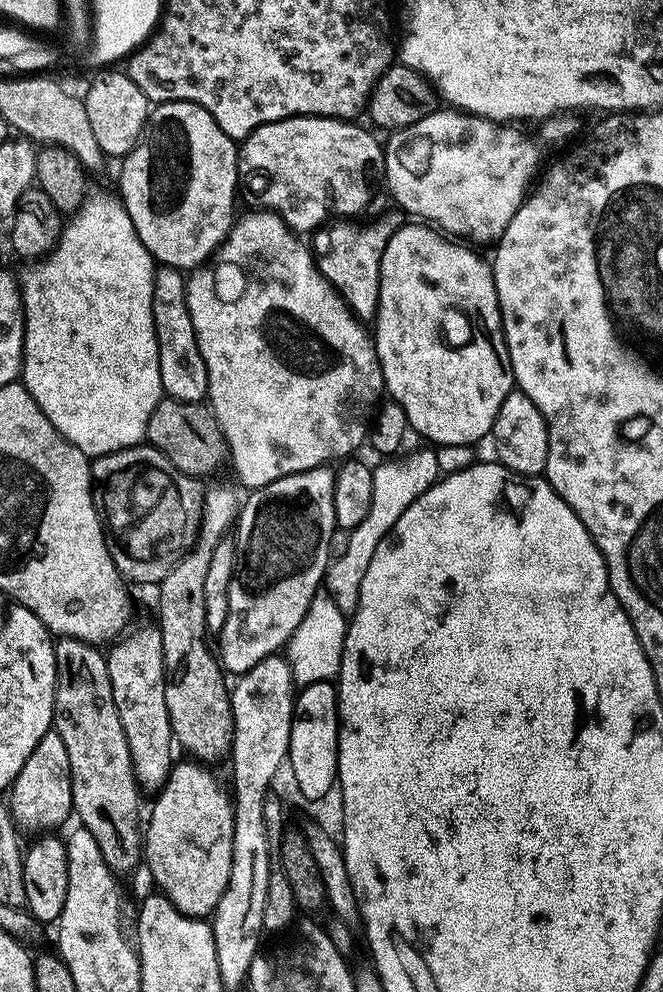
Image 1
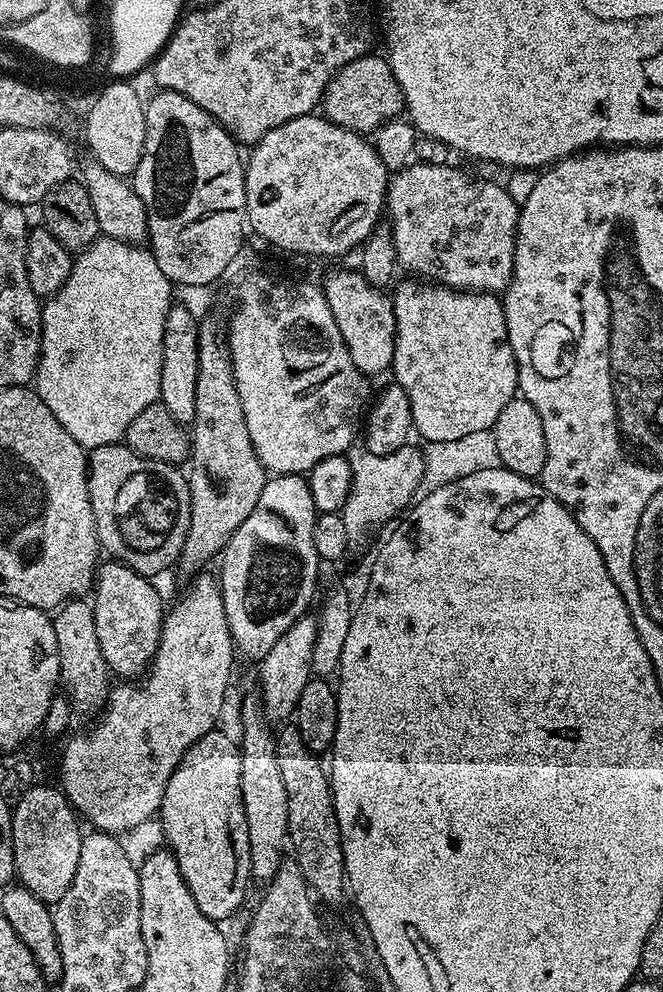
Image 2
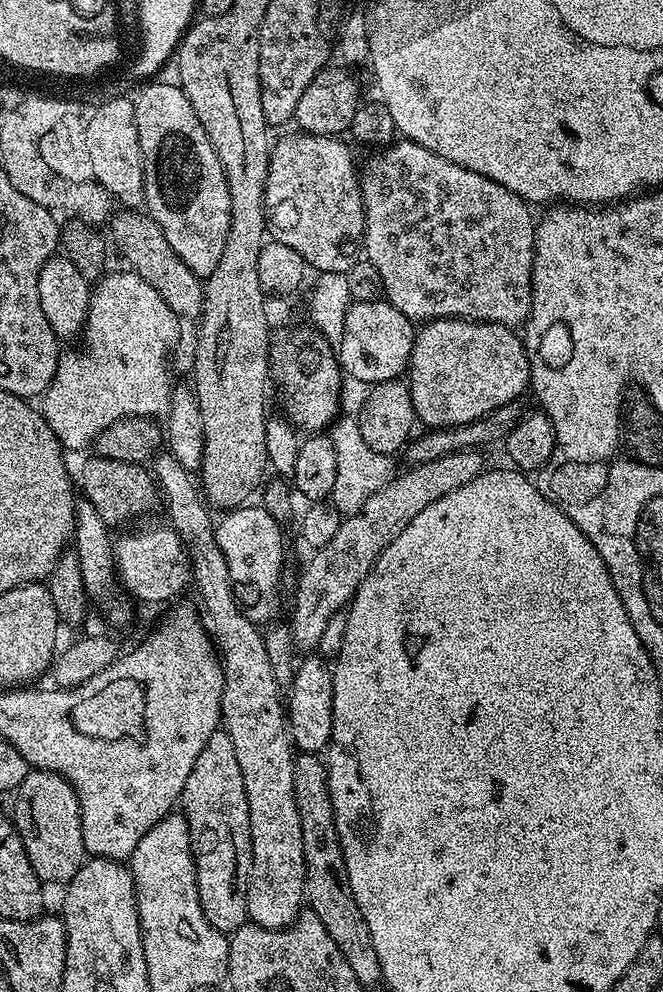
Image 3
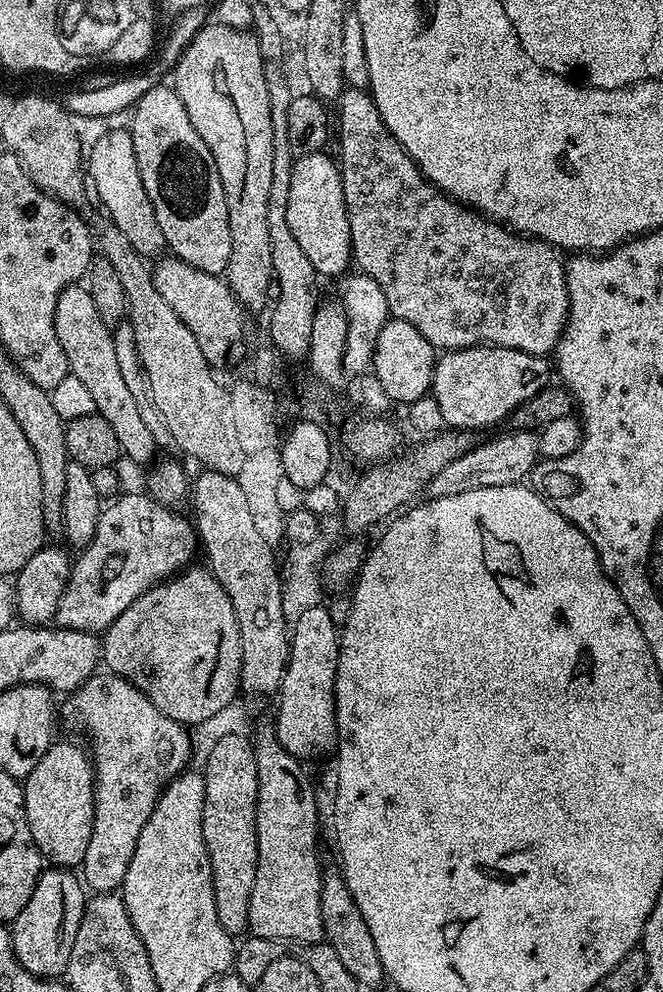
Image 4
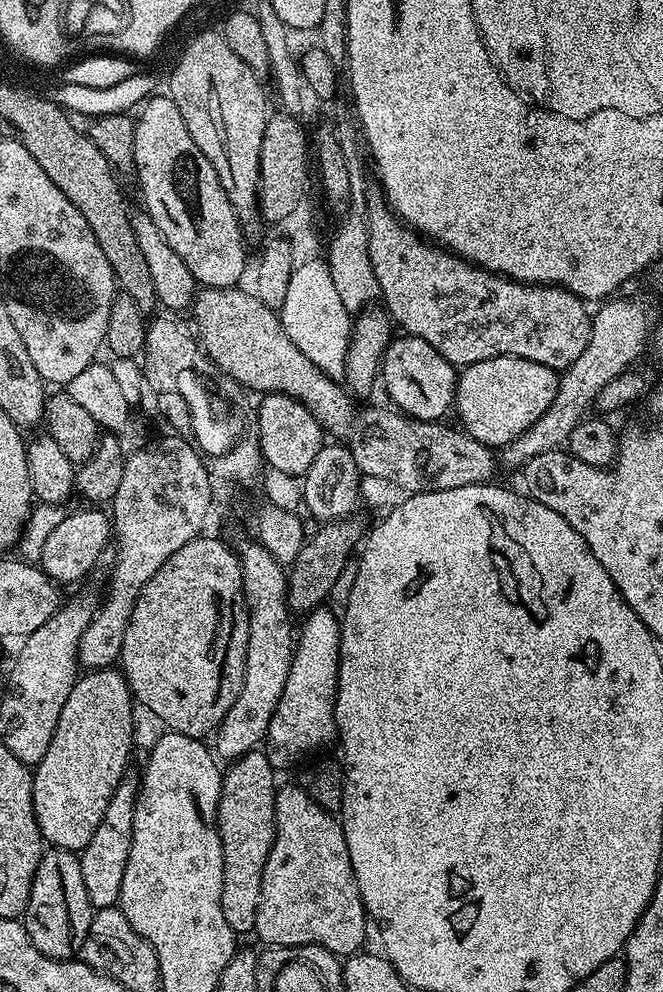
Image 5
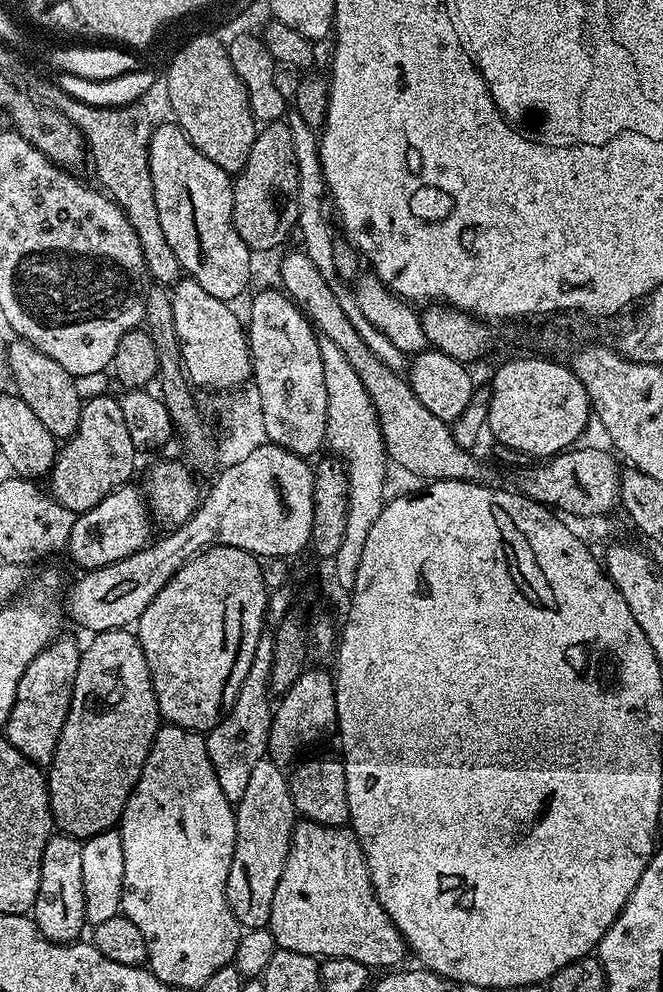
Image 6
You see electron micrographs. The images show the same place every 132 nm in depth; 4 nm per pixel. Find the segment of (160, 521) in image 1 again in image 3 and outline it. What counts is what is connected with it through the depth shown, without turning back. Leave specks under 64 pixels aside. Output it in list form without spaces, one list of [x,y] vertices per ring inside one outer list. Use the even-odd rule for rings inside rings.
[[[95,454],[80,468],[78,488],[83,499],[90,501],[94,510],[102,514],[102,518],[110,526],[124,524],[135,516],[144,516],[158,504],[158,489],[155,479],[147,467],[130,462],[114,462],[110,458],[102,458]]]

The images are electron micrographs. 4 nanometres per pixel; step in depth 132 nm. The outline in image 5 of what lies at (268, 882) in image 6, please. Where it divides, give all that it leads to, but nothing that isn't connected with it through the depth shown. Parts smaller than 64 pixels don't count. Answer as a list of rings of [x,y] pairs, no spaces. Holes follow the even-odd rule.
[[[253,750],[227,765],[220,781],[220,805],[216,811],[216,832],[222,842],[222,914],[233,932],[251,933],[256,926],[258,894],[262,894],[262,870],[276,833],[274,802],[278,787],[277,769],[270,766],[263,751]]]

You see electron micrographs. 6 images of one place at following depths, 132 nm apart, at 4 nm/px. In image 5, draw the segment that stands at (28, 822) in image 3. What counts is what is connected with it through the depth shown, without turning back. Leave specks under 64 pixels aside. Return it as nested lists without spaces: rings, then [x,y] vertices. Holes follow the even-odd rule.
[[[115,667],[85,671],[70,690],[50,747],[32,773],[34,814],[45,845],[79,854],[94,838],[114,790],[129,771],[132,708],[132,689]]]

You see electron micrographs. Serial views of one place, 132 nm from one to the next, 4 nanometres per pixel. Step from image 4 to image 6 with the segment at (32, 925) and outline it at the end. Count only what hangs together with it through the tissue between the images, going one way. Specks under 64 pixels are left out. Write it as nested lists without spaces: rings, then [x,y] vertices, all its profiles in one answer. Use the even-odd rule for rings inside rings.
[[[53,834],[46,842],[46,850],[42,850],[42,874],[38,882],[38,894],[30,919],[38,926],[41,934],[55,944],[71,944],[81,939],[80,931],[86,928],[82,894],[82,843],[75,836]]]

